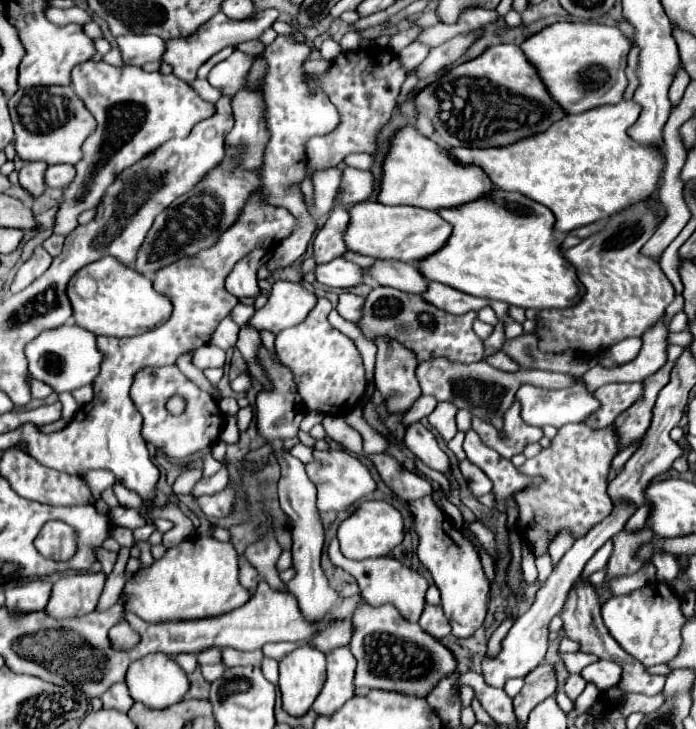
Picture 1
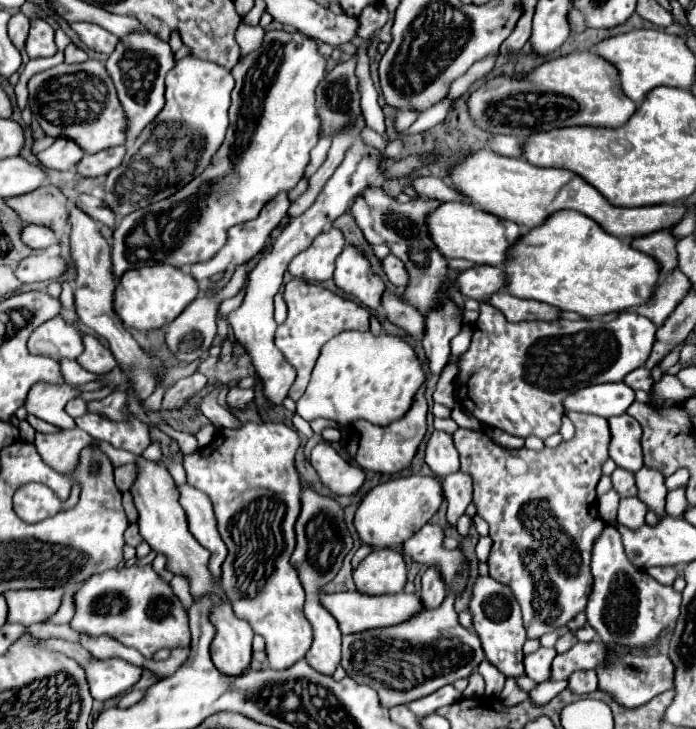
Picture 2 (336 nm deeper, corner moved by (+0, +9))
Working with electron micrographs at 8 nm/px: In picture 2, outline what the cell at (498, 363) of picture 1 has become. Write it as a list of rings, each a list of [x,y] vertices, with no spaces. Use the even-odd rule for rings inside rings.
[[[624,382],[614,384],[594,384],[586,386],[564,398],[562,406],[566,412],[596,414],[602,418],[612,418],[624,414],[636,400],[634,390]]]

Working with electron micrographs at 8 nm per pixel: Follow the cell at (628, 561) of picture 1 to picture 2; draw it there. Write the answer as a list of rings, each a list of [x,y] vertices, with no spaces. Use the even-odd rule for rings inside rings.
[[[616,468],[612,474],[612,484],[614,490],[620,494],[620,498],[636,496],[636,484],[634,484],[634,474],[628,474],[628,470]]]

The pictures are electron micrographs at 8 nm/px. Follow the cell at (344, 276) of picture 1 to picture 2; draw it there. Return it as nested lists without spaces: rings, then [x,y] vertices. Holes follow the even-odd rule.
[[[388,254],[386,258],[382,258],[382,270],[384,270],[384,276],[394,286],[404,286],[404,282],[408,280],[408,274],[404,270],[404,264],[396,256],[392,256],[392,254]]]

